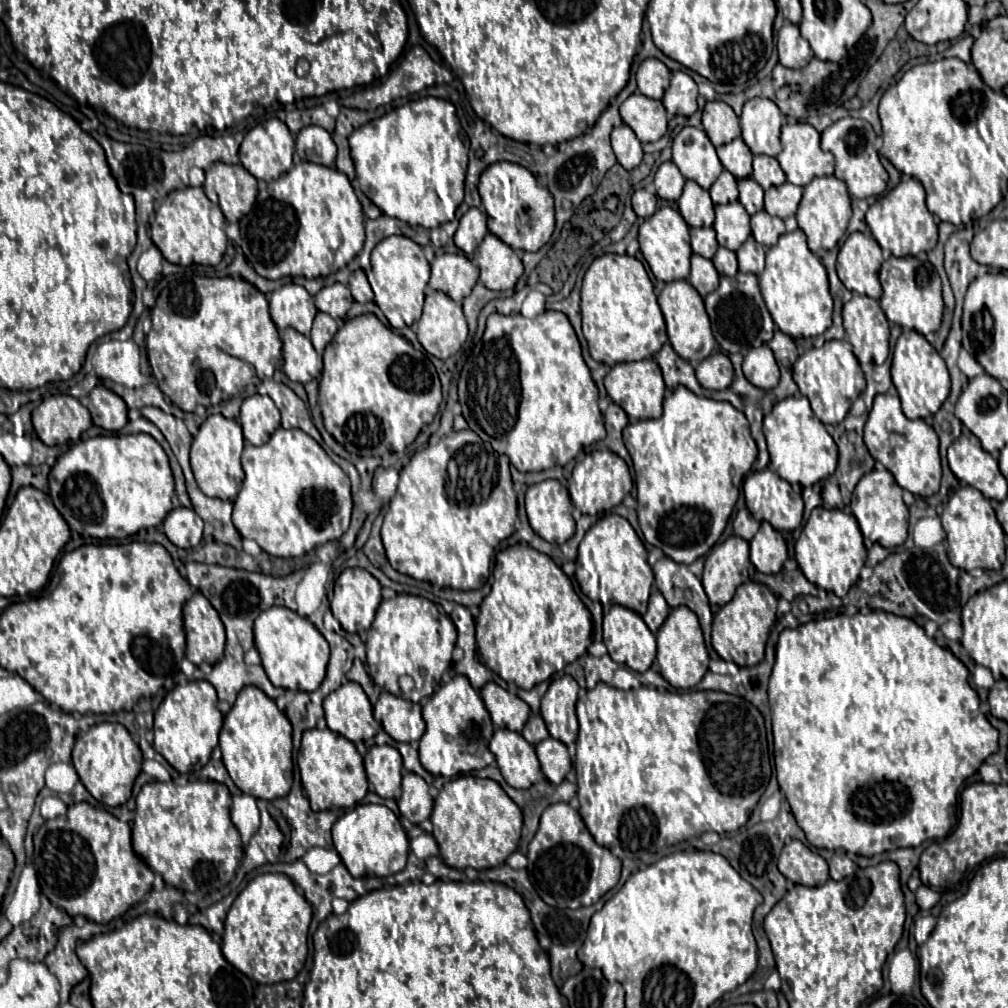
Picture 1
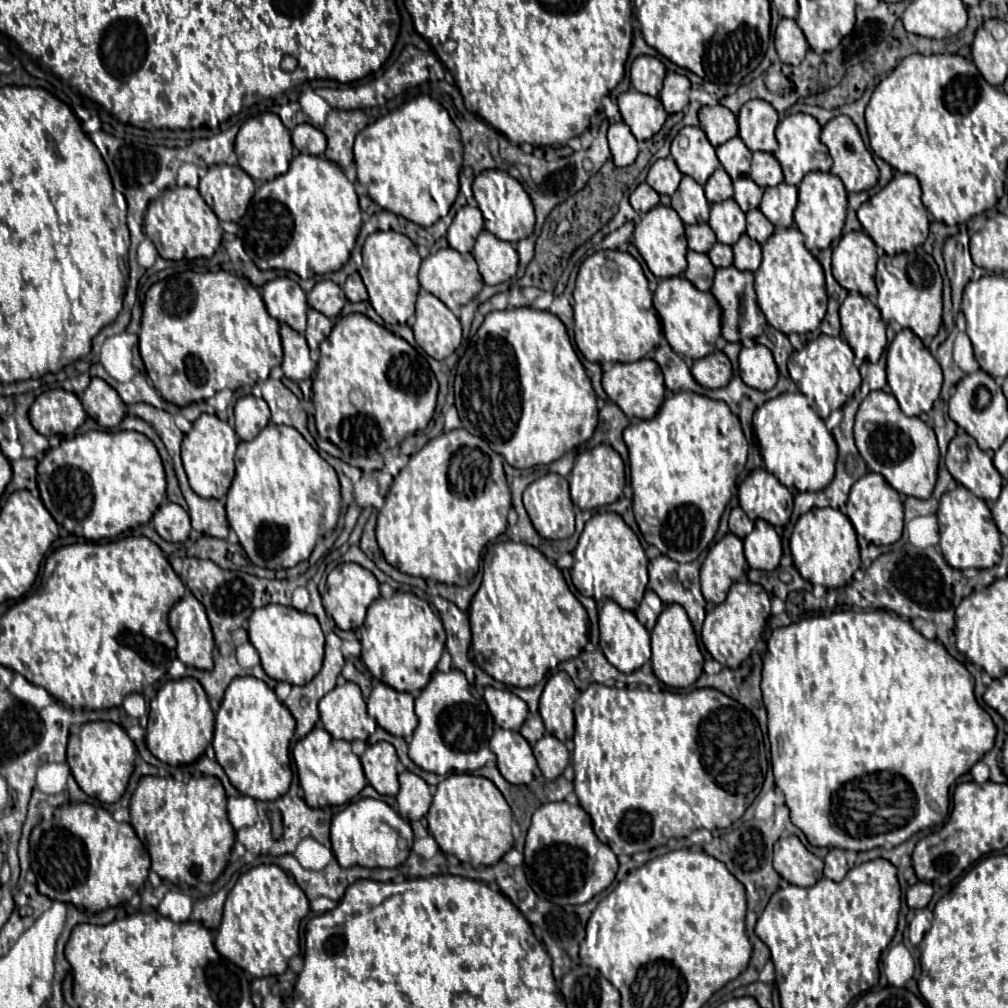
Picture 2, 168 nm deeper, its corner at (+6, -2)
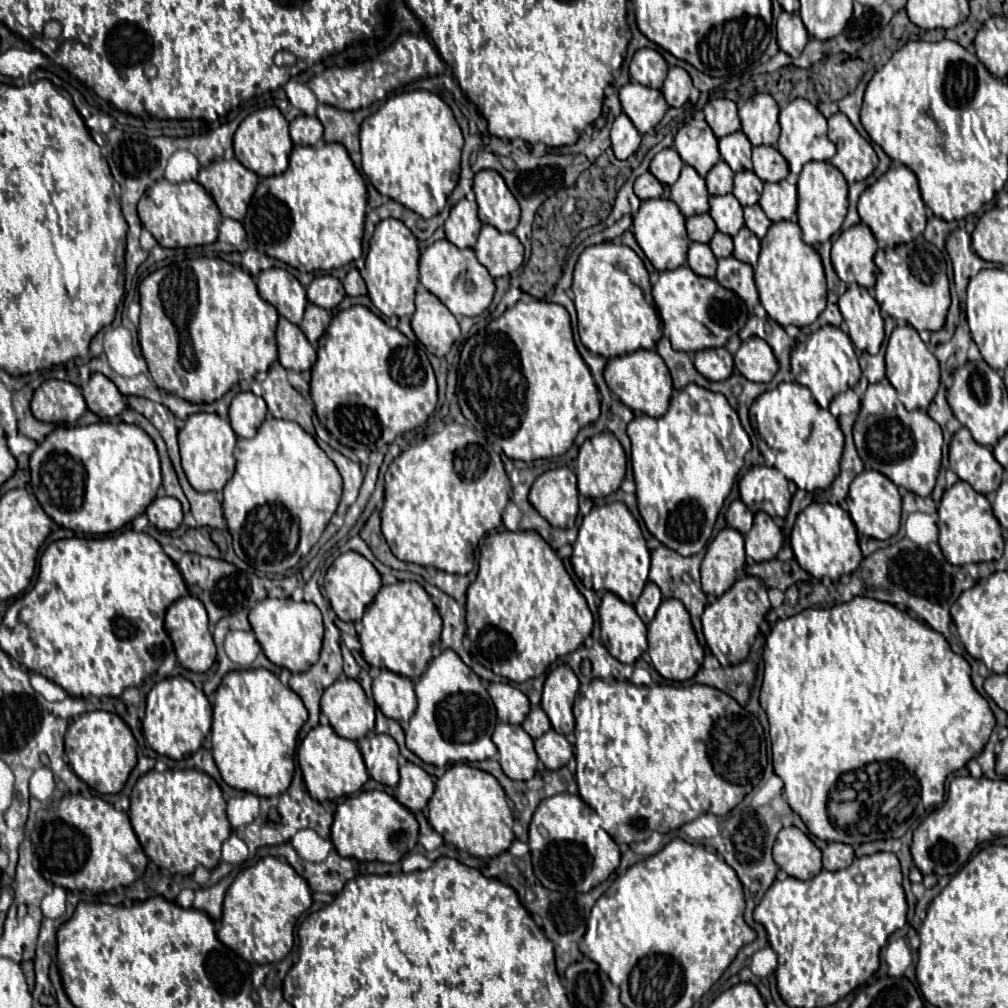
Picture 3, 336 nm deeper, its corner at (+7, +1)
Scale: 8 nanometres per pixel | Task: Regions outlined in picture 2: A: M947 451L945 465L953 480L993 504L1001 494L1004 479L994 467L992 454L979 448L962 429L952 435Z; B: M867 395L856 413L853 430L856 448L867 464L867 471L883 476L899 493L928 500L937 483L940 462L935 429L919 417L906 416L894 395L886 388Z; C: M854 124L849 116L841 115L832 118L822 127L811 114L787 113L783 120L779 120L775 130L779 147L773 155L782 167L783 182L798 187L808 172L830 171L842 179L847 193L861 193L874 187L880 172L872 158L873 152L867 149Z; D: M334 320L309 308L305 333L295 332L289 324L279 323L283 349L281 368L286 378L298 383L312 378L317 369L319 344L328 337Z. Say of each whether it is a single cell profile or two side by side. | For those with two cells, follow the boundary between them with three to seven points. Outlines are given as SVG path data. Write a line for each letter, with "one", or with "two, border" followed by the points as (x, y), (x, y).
A: one
B: one
C: two, border (822, 127), (820, 141), (831, 157), (832, 164), (830, 170)
D: two, border (303, 333), (302, 335), (306, 340), (310, 355), (315, 360)

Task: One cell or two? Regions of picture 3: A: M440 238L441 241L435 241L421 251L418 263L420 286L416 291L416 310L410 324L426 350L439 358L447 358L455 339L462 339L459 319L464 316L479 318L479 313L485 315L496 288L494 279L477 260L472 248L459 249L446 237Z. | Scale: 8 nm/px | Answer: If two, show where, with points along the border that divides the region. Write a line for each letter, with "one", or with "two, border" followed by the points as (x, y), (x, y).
A: two, border (420, 286), (435, 295), (458, 319)

